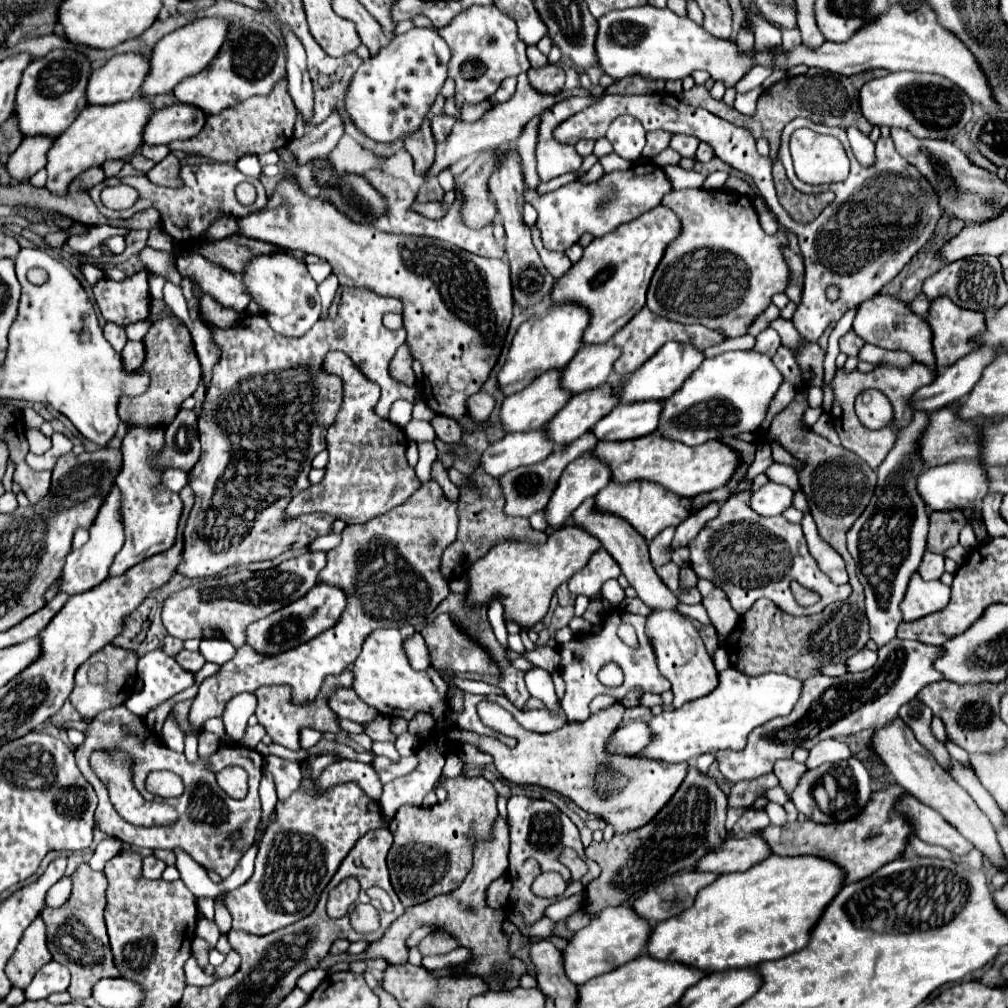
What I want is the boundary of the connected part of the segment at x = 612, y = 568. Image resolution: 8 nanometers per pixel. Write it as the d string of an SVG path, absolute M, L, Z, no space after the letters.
M601 548L591 556L587 566L583 570L579 570L579 574L571 576L569 590L575 596L583 594L583 596L591 598L601 590L603 582L607 582L611 578L617 578L619 574L621 574L619 564L611 558L611 554L605 548Z

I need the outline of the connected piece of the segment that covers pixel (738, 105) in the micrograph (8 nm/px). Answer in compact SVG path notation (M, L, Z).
M763 86L759 88L753 88L749 92L745 92L745 96L735 96L735 102L733 102L733 108L741 114L747 114L747 116L753 116L755 114L755 104L757 104L757 98L759 94L763 92Z

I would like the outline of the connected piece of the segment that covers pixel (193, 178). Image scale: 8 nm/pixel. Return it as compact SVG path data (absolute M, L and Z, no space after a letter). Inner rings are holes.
M203 162L203 164L183 164L183 186L181 188L167 188L167 186L155 186L147 180L145 174L141 176L125 176L125 178L107 178L101 184L93 186L89 196L91 200L97 204L99 194L105 186L115 186L115 184L129 184L131 188L135 188L139 192L139 200L135 202L133 208L149 208L155 206L161 216L163 222L171 222L177 228L185 228L185 234L177 234L183 240L195 240L195 234L201 234L209 228L209 224L217 218L217 216L247 216L251 212L257 212L259 208L263 208L267 204L267 194L265 188L259 180L255 178L247 178L245 174L241 174L233 164L219 164L219 162ZM239 182L251 182L255 184L257 190L257 200L251 206L243 206L237 198L235 198L235 186Z

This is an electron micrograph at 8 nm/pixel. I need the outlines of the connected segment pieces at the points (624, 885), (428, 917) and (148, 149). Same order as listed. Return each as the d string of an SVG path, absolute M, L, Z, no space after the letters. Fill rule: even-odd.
M689 768L681 788L651 824L635 832L615 834L609 842L591 842L591 846L585 848L585 854L601 866L601 876L585 886L583 910L595 918L607 906L619 906L633 898L633 894L649 890L673 874L693 870L705 854L725 842L725 812L727 796L715 780Z
M503 816L495 818L491 840L477 840L477 842L473 842L473 846L475 846L473 848L473 868L455 892L435 896L435 898L431 898L423 904L407 908L405 914L387 928L383 938L369 946L369 950L365 950L363 954L357 954L357 956L353 956L353 954L339 954L339 956L329 954L319 962L319 968L329 970L337 962L351 964L351 962L357 962L357 960L375 960L376 958L382 958L391 964L406 963L409 953L405 944L407 936L421 926L439 926L441 930L445 930L447 934L457 938L461 948L471 950L471 958L467 962L449 968L451 976L461 976L461 974L479 976L489 986L489 990L493 990L493 992L503 992L503 990L517 988L521 976L527 974L527 966L525 966L523 960L509 954L509 936L501 928L501 922L505 920L505 912L493 910L485 902L485 892L487 892L489 884L507 872L509 828L507 828L505 818Z
M143 144L141 154L143 154L147 160L159 164L159 162L169 154L169 148L167 148L167 146L155 146L155 144Z

